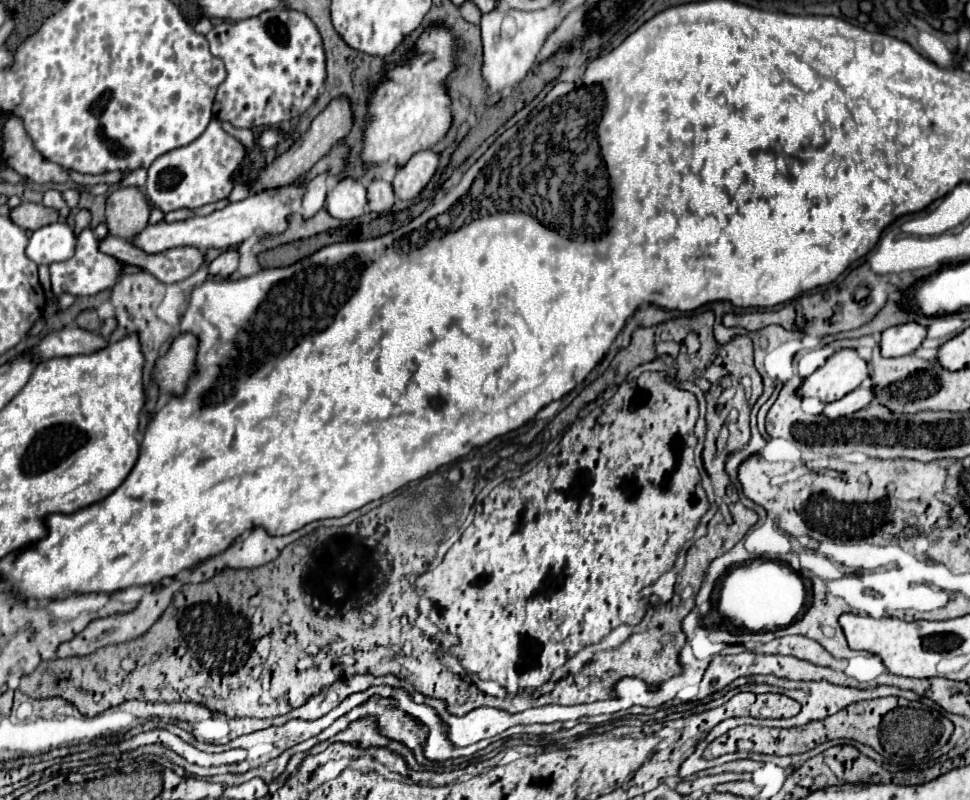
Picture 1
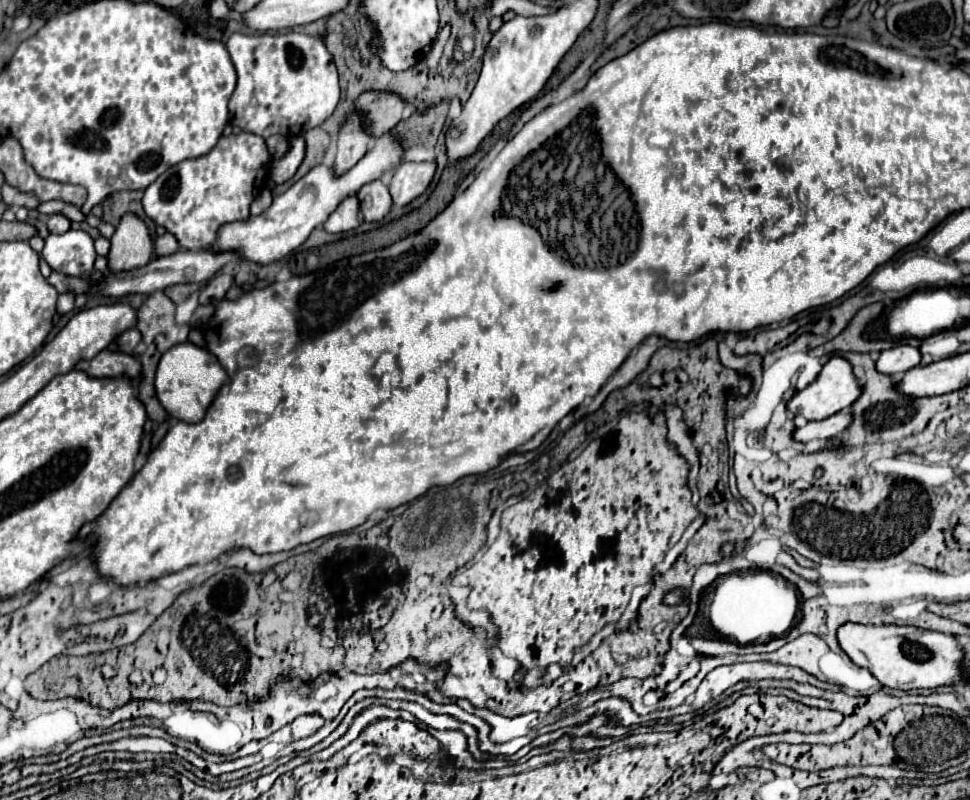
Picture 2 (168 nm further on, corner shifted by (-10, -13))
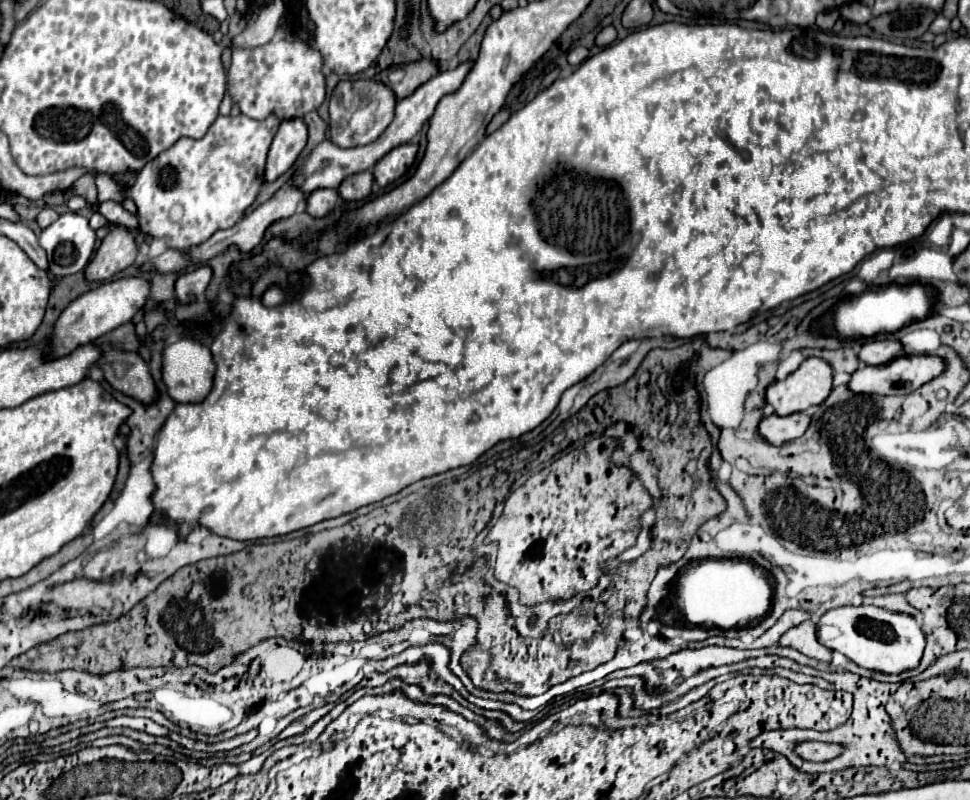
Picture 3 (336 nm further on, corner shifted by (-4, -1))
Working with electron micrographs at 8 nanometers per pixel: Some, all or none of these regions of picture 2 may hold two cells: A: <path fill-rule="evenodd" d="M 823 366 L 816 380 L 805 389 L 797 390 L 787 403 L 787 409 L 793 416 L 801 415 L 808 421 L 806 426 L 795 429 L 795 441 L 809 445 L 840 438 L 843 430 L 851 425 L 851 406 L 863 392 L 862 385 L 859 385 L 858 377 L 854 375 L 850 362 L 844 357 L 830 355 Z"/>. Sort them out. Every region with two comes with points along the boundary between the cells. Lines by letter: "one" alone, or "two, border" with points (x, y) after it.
A: two, border (850, 408), (847, 407), (825, 418), (808, 422)

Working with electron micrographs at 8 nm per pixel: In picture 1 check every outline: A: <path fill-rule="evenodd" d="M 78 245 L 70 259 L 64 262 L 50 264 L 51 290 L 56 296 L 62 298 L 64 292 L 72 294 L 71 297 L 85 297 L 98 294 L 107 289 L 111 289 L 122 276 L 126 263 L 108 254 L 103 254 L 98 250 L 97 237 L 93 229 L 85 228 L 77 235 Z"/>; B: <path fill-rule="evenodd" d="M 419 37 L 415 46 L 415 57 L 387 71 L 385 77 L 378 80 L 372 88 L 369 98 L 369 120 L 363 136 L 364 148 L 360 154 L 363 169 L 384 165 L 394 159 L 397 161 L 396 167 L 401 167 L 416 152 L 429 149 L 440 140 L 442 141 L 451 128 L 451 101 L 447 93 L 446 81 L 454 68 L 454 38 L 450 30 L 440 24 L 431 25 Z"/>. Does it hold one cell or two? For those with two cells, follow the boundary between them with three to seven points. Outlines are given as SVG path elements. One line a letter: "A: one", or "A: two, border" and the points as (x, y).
A: one
B: one

